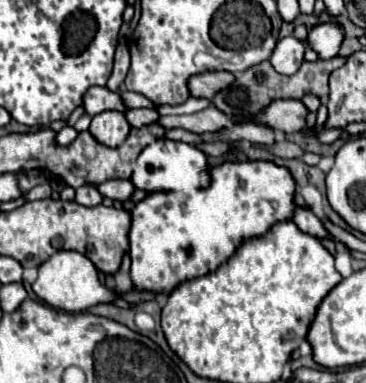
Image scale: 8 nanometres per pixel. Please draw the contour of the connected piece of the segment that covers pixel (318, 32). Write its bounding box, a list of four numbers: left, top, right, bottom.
[309,24,343,60]

